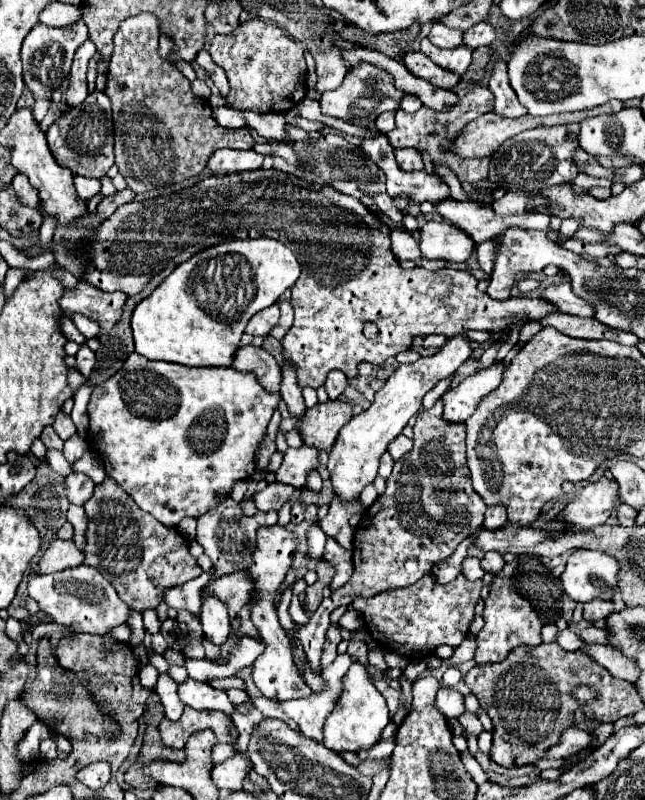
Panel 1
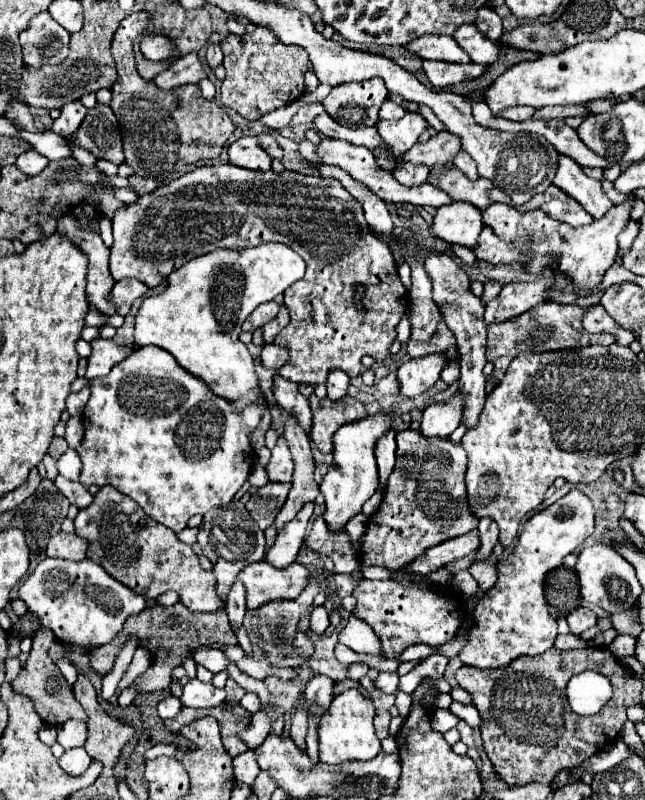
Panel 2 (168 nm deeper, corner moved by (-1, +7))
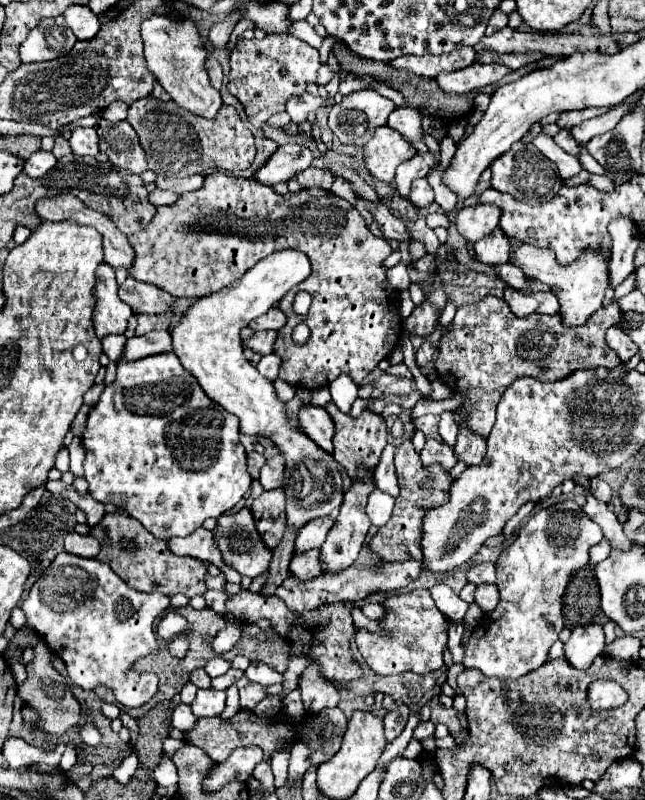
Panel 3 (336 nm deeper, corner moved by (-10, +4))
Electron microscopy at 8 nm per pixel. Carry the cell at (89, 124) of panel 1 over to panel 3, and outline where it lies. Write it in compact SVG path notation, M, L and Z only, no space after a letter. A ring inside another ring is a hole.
M97 119L99 147L109 155L109 161L117 167L123 167L131 173L141 175L147 169L145 151L139 145L135 129L127 123L111 123L107 119Z

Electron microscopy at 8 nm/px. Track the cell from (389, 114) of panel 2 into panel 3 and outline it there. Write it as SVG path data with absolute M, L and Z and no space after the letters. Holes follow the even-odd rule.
M397 107L389 115L389 127L395 129L407 143L415 145L417 153L427 153L427 145L423 143L425 131L421 127L421 115L419 115L417 109Z

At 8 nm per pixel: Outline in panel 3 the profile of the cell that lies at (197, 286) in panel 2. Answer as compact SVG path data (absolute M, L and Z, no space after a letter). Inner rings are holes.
M291 249L275 251L251 267L241 279L233 281L219 293L199 299L171 331L173 351L181 365L199 381L205 395L221 405L227 413L239 417L241 433L259 435L273 441L279 453L285 457L283 491L287 497L285 513L287 525L299 531L307 521L327 517L343 501L341 469L331 453L323 451L303 429L289 423L287 409L277 397L273 381L265 379L257 367L253 367L245 355L239 331L249 325L251 319L267 313L279 303L279 299L295 285L307 279L311 273L309 259Z

